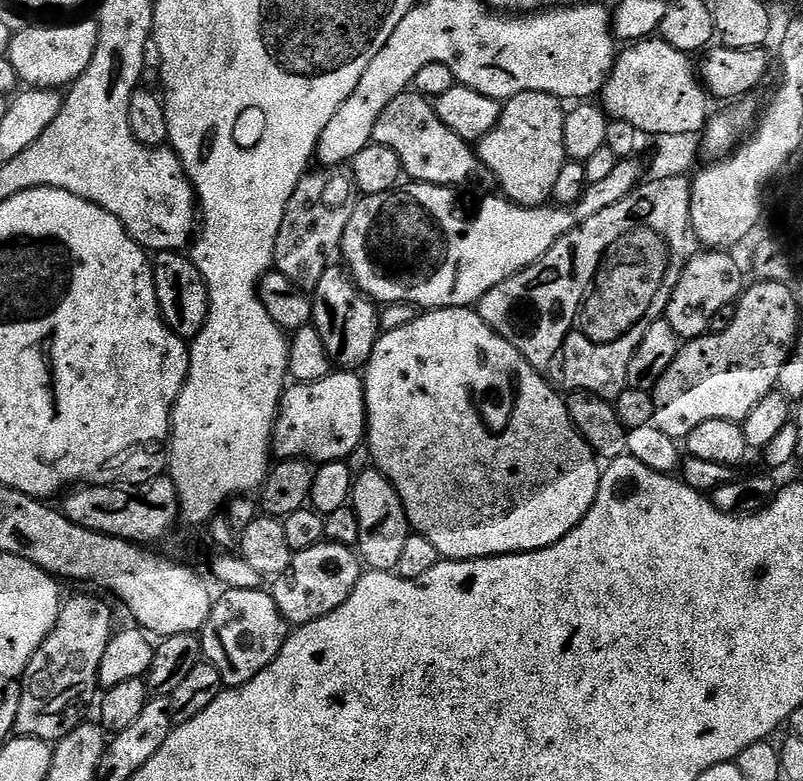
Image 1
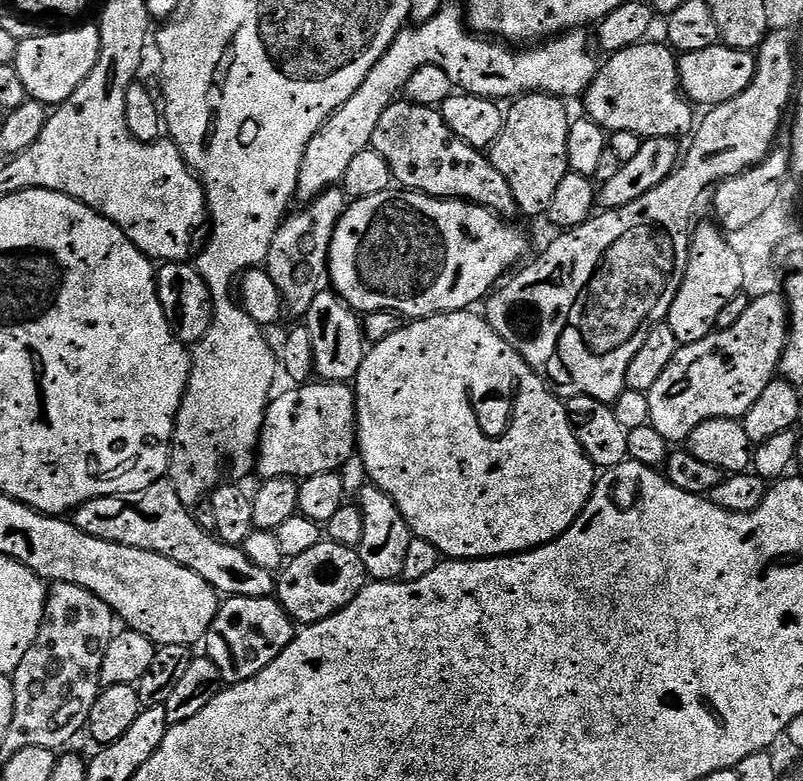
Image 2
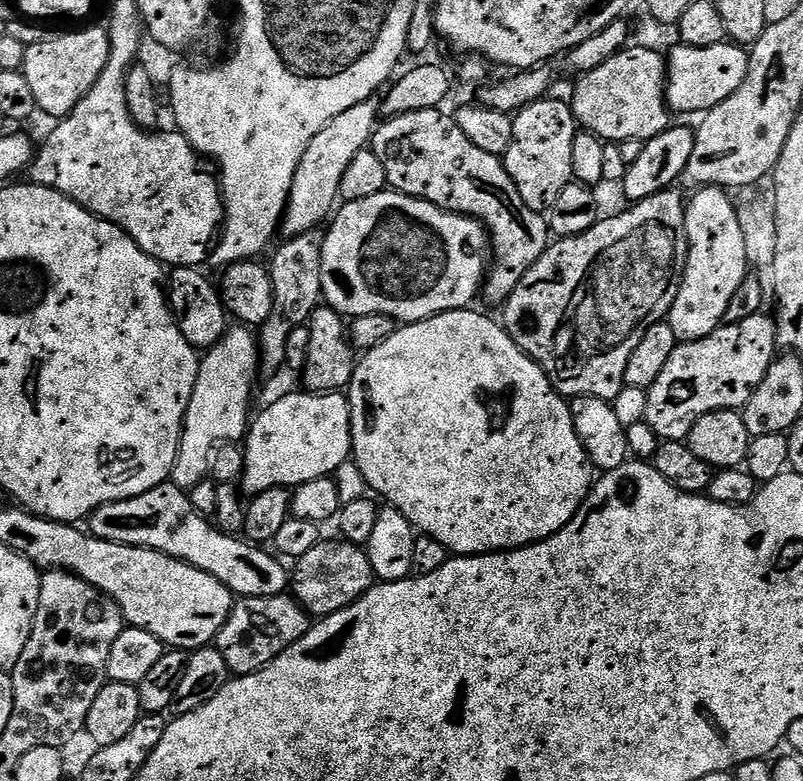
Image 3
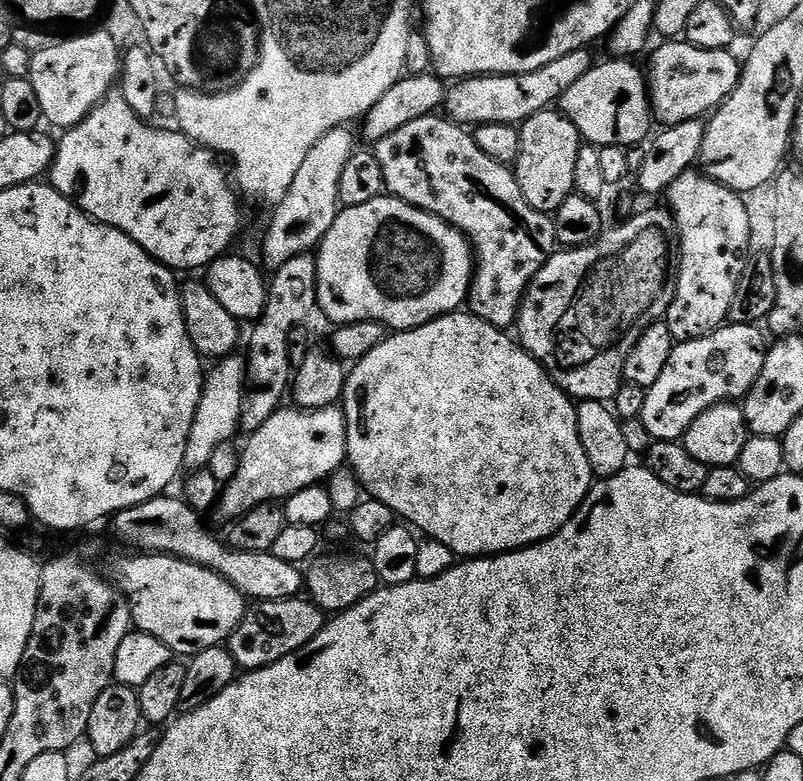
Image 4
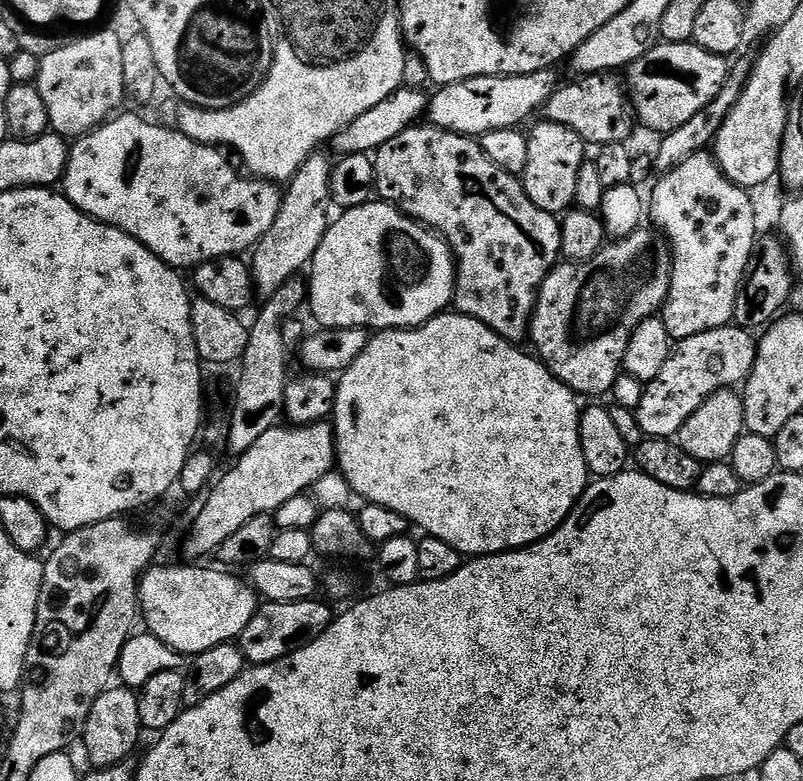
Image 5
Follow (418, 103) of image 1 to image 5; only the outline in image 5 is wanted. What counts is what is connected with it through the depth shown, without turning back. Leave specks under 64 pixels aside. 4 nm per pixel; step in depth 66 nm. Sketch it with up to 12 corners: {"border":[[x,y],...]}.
{"border":[[407,128],[376,196],[456,260],[455,311],[527,341],[560,220],[473,137]]}

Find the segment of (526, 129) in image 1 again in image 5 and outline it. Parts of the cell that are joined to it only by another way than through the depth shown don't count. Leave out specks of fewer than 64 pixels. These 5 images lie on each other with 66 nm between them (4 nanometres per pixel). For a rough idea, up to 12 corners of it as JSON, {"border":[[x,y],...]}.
{"border":[[558,122],[533,123],[522,183],[538,210],[575,205],[586,145]]}

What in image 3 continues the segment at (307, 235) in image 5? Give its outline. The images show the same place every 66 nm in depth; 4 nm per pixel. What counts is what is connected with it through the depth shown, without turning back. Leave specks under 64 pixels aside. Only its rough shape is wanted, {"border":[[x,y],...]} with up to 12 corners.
{"border":[[367,100],[314,134],[298,162],[285,237],[317,231],[342,174],[371,145],[381,105]]}

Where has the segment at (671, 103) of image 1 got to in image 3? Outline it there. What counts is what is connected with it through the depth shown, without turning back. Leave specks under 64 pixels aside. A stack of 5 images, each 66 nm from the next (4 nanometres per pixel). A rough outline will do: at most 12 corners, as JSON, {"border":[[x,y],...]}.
{"border":[[629,46],[575,81],[576,123],[599,140],[669,128],[668,66]]}

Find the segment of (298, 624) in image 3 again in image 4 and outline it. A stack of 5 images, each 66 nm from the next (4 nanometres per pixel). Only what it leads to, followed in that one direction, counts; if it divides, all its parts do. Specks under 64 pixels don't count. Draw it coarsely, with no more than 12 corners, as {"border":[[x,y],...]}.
{"border":[[308,598],[261,600],[226,647],[241,669],[306,646],[326,612]]}

